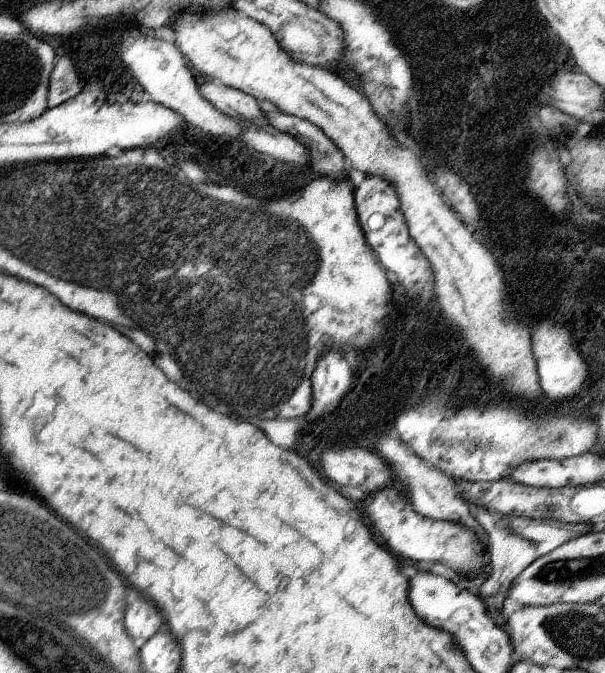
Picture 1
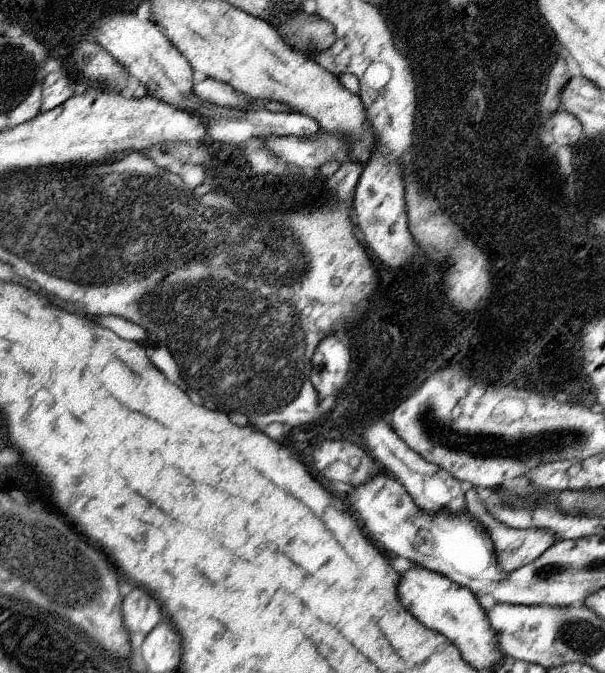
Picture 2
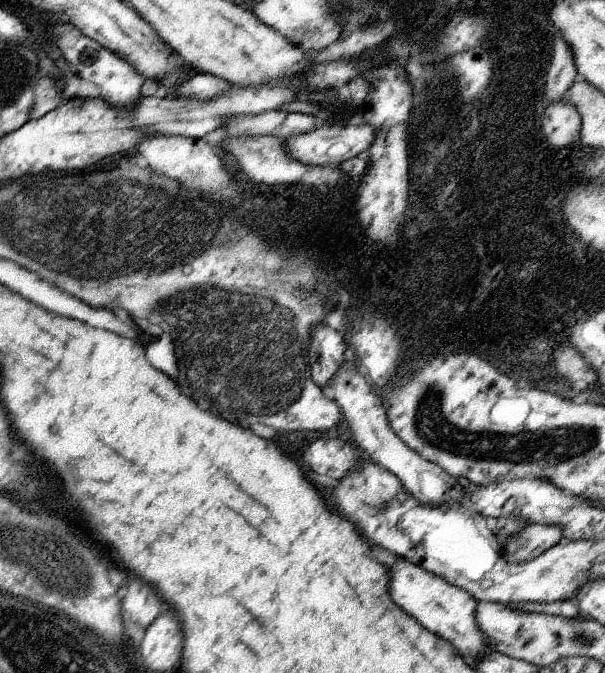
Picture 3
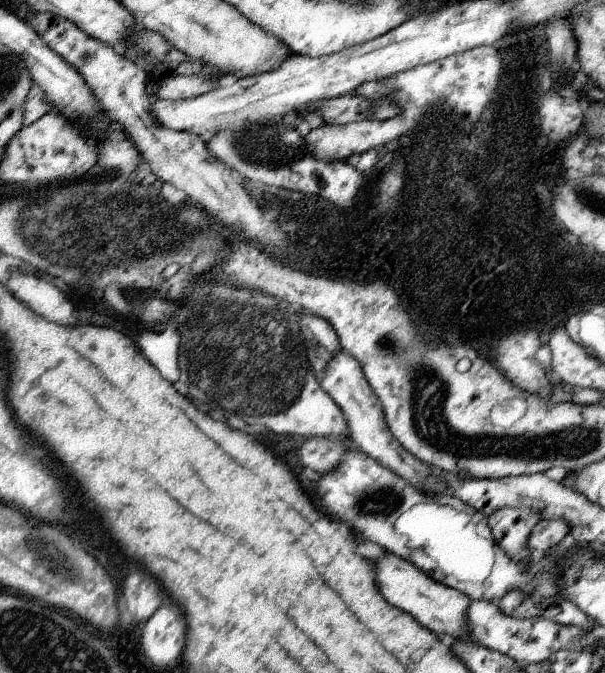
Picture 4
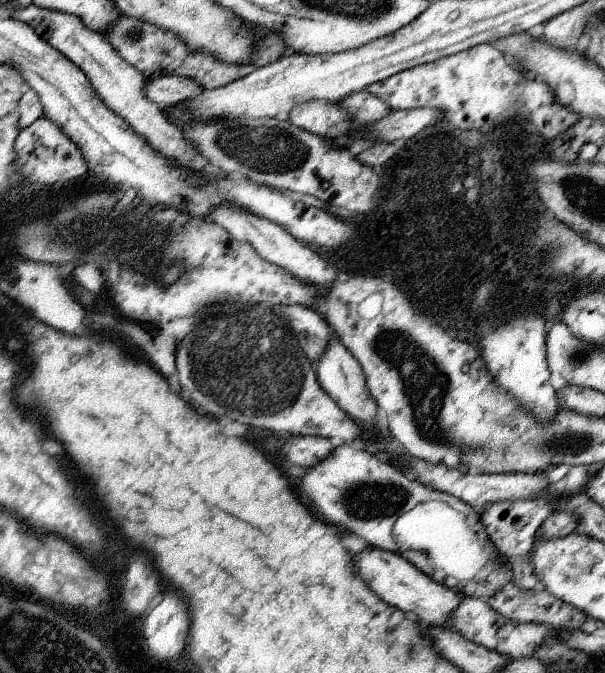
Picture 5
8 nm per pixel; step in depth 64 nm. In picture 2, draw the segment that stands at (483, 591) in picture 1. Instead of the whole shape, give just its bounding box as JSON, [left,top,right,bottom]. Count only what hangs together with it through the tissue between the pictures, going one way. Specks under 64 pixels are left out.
[465,486,556,574]

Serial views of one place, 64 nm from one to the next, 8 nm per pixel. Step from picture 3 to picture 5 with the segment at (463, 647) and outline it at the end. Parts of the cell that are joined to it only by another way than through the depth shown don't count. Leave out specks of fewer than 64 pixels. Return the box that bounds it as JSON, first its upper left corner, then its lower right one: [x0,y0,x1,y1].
[354,547,465,629]

